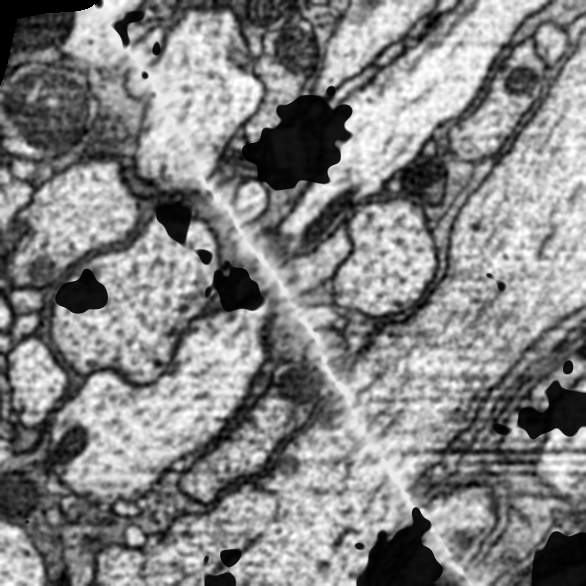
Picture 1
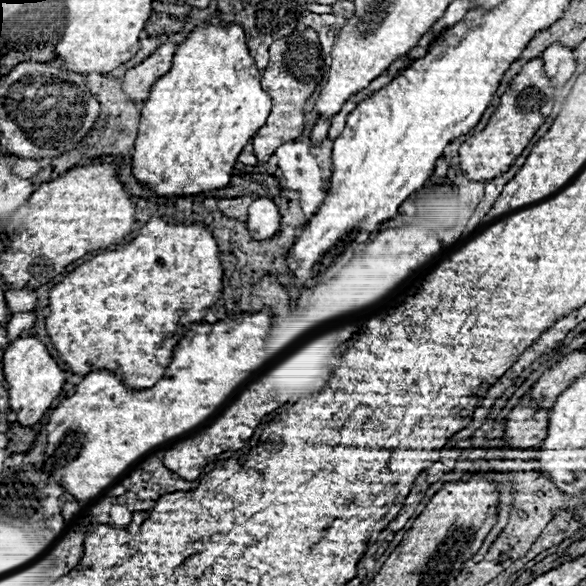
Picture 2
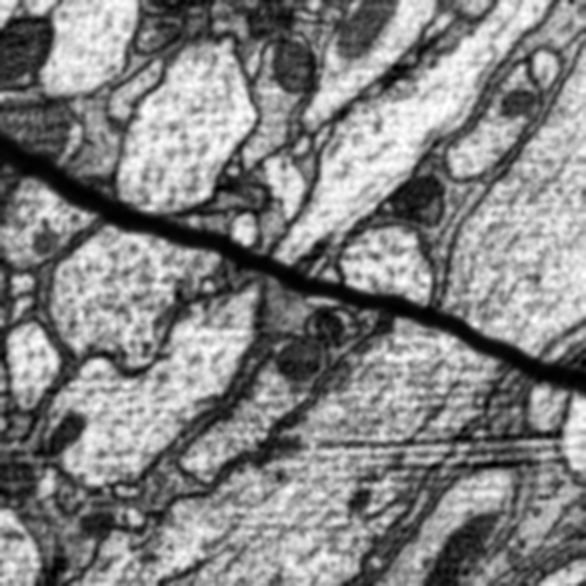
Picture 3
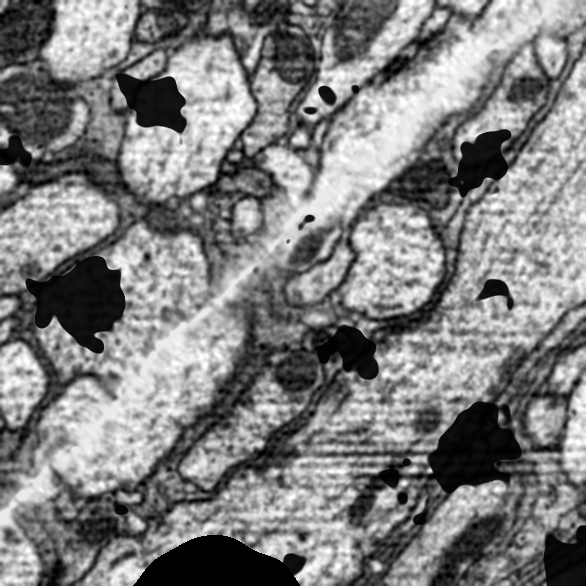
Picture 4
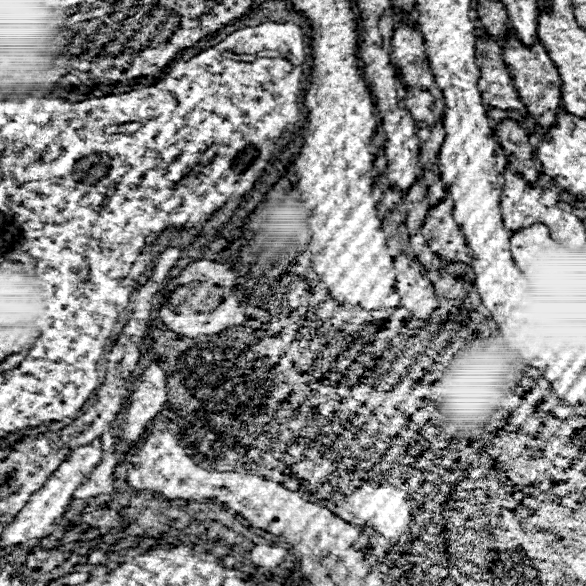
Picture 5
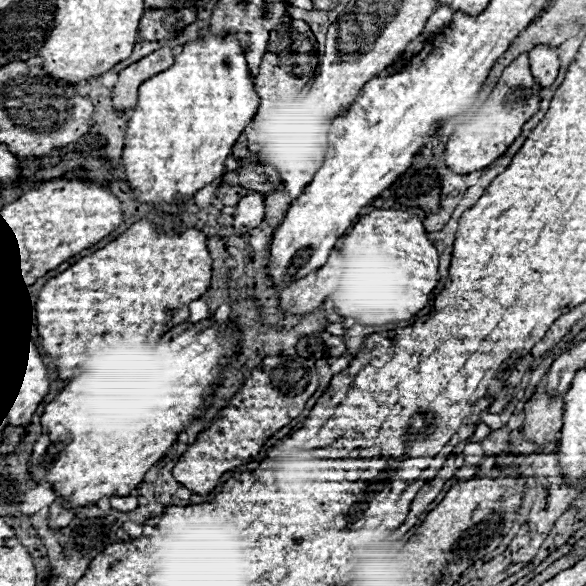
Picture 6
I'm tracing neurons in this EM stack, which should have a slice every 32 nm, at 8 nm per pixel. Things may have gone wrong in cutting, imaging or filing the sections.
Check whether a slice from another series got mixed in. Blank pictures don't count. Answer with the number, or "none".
5

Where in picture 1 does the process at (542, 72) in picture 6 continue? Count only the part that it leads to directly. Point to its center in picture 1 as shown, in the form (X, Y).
(552, 41)

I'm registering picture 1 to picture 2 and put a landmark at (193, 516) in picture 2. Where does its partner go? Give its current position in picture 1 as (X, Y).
(209, 538)

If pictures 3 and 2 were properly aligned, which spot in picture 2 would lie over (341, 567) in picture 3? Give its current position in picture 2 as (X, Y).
(332, 568)

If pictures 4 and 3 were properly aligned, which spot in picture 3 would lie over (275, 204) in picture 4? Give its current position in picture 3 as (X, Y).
(270, 218)

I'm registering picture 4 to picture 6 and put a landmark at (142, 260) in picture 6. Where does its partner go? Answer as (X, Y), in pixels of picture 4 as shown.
(137, 265)

